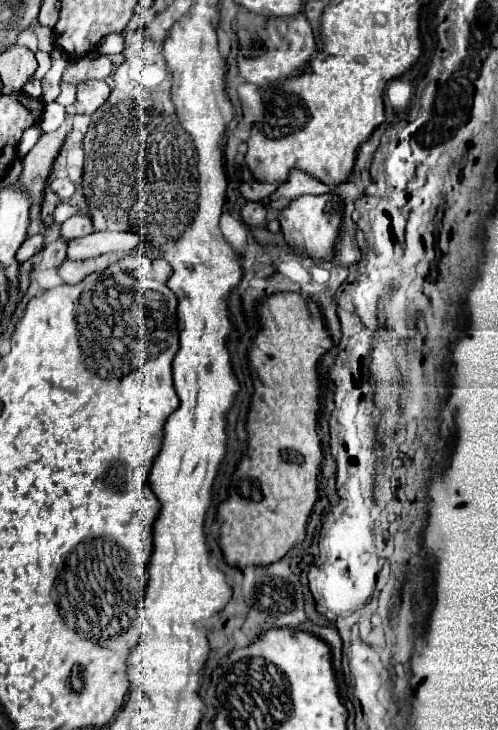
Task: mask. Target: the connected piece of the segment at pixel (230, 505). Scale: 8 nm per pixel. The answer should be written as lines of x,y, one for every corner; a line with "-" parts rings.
276,293
276,295
270,295
262,301
260,305
260,323
262,323
262,331
258,333
258,337
252,341
252,347
250,347
250,363
252,367
256,369
260,381
262,381
262,387
256,387
256,393
252,397
252,403
256,409
250,409
248,413
248,459
246,457
242,459
242,463
238,465
234,477
232,477
232,483
230,483
230,497
226,503
220,505
218,509
218,521
222,523
220,527
220,547
222,547
222,553
224,553
224,559
230,567
258,567
258,565
270,565
270,563
276,563
280,561
294,545
302,543
304,537
306,537
306,525
308,525
308,519
310,519
310,513
318,501
318,473
320,473
320,465
322,465
322,459
324,459
324,453
322,453
322,441
316,433
316,427
318,427
318,411
320,411
320,383
318,383
318,361
332,349
332,339
328,337
326,333
326,327
324,327
324,319
322,319
322,313
316,305
314,299
310,297
304,297
304,295
298,295
298,293

